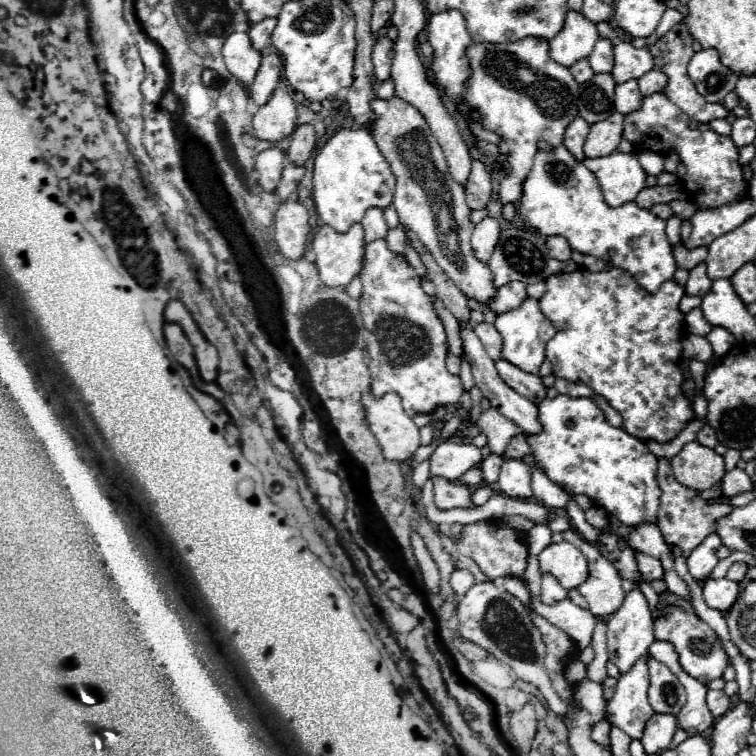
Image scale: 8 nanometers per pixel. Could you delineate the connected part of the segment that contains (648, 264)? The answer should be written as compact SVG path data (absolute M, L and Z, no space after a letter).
M540 142L538 148L540 148L540 152L536 152L532 172L528 172L528 176L524 180L524 192L518 202L518 214L526 222L530 222L530 226L534 226L544 236L564 236L568 240L570 248L576 252L602 258L604 262L610 262L612 266L628 270L634 276L634 280L642 288L646 288L650 294L654 294L662 282L674 278L676 264L674 264L674 256L672 256L672 246L664 232L666 222L662 218L654 216L650 210L638 208L634 202L626 202L618 208L608 206L604 202L596 176L592 176L592 172L588 172L588 168L584 168L584 164L578 162L564 146L552 148L552 144Z

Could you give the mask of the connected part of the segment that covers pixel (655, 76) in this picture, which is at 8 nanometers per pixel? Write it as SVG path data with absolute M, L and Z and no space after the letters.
M652 70L652 72L646 72L644 76L640 76L638 80L638 88L642 92L642 96L650 96L654 92L662 92L666 86L666 76L664 72L660 70Z

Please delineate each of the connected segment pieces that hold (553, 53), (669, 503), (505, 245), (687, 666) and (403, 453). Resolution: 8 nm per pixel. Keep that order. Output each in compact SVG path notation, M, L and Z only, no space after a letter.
M570 10L564 28L548 42L550 58L560 66L570 68L574 62L588 58L598 40L596 24L586 20L580 12Z
M660 458L658 484L662 488L660 510L658 510L658 528L660 528L666 544L680 546L684 550L684 556L688 556L692 552L692 548L696 548L708 534L716 532L716 520L730 514L730 510L732 510L732 506L728 506L728 504L708 504L706 500L702 500L698 496L696 490L690 490L686 486L682 486L680 482L676 482L670 460L666 460L666 458Z
M508 228L500 232L500 240L498 246L488 262L488 268L494 276L494 284L496 286L504 286L512 280L524 282L524 284L536 284L540 280L546 280L548 276L562 272L562 270L576 270L578 266L568 260L568 262L558 262L554 258L548 256L548 248L544 244L544 238L540 238L540 234L532 232L532 230L520 230L520 228Z
M666 606L662 610L662 616L658 616L654 620L654 636L656 636L656 640L668 640L670 644L674 644L680 666L692 678L696 678L700 682L710 682L710 680L722 678L724 668L728 666L728 656L726 656L718 636L712 632L712 628L708 628L708 624L704 624L696 614L690 614L678 606Z
M362 392L360 402L362 402L364 414L366 414L366 418L364 418L366 426L376 436L376 440L384 452L384 458L394 460L394 462L410 460L412 454L416 452L416 448L420 446L420 432L418 432L418 426L412 422L412 418L404 412L400 396L390 392L390 394L384 394L382 398L376 398L372 392Z

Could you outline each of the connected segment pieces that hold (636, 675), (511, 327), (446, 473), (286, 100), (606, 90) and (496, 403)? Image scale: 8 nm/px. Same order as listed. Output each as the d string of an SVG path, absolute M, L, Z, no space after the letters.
M640 658L630 672L620 676L614 702L608 702L606 718L610 724L624 730L630 738L642 738L646 722L652 718L652 708L648 704L648 666L646 658Z
M526 298L518 308L508 310L504 314L498 314L496 320L494 320L494 326L496 326L496 330L500 332L500 336L504 340L504 344L502 344L502 358L508 360L510 364L518 366L524 372L538 374L538 368L544 362L546 342L556 334L556 330L552 328L552 324L540 312L538 300Z
M442 442L430 454L430 474L444 476L448 480L458 480L466 470L480 466L482 454L474 444L454 444Z
M280 86L272 98L258 108L252 120L254 134L260 140L282 140L290 136L296 128L296 104L292 96Z
M596 74L592 80L580 84L578 114L588 124L606 120L614 112L614 86L616 82L610 74Z
M458 322L458 326L460 326L460 338L462 338L462 342L464 342L464 346L462 346L464 358L470 362L470 366L472 366L472 376L474 376L474 380L476 380L476 386L478 386L478 388L482 390L482 394L490 400L492 408L496 408L496 410L498 410L500 414L504 414L506 418L514 420L514 422L524 430L524 434L536 434L536 432L540 432L540 424L538 424L538 420L536 420L536 416L538 416L538 406L536 406L534 402L530 402L528 398L520 396L518 392L514 392L508 384L504 384L504 380L500 380L500 376L498 376L498 372L496 372L496 368L494 368L494 360L484 352L484 346L480 344L478 336L476 336L474 330L472 330L472 324L470 324L470 322Z

